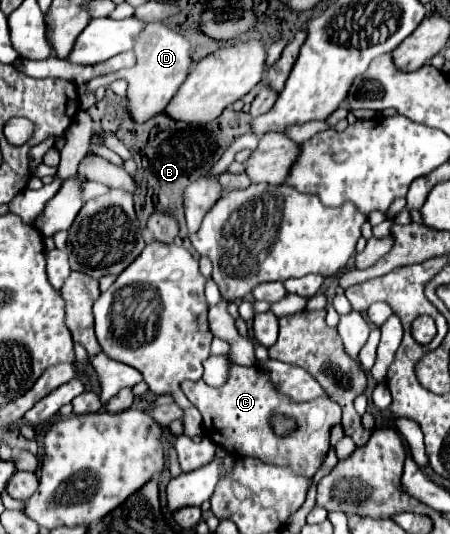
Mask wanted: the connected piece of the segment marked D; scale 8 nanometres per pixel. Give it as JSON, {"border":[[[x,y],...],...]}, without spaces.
{"border":[[[163,21],[149,23],[137,39],[137,47],[135,47],[137,65],[131,69],[119,71],[119,73],[94,78],[88,83],[78,86],[78,94],[82,96],[88,92],[96,91],[101,86],[107,87],[116,79],[127,79],[127,83],[129,83],[129,89],[127,89],[129,113],[133,115],[133,119],[137,119],[137,123],[143,123],[143,121],[155,117],[157,113],[161,113],[167,107],[167,103],[171,101],[171,97],[177,93],[181,83],[187,79],[189,67],[191,67],[189,49],[191,49],[191,43],[179,31],[171,29]]]}

